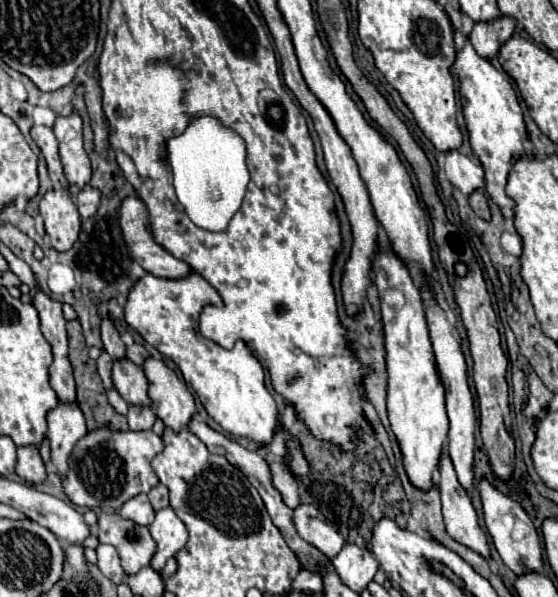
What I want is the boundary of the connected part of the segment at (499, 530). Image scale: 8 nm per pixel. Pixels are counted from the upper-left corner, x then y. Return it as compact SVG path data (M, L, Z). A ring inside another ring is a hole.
M486 477L480 479L478 483L478 491L480 491L480 499L482 499L482 509L484 509L484 521L486 521L486 529L492 535L492 541L502 557L502 561L516 573L524 573L524 571L542 571L542 551L540 551L540 539L538 533L534 529L532 519L528 517L528 513L522 509L522 505L514 499L510 499L508 495L504 495L502 491L498 491Z

